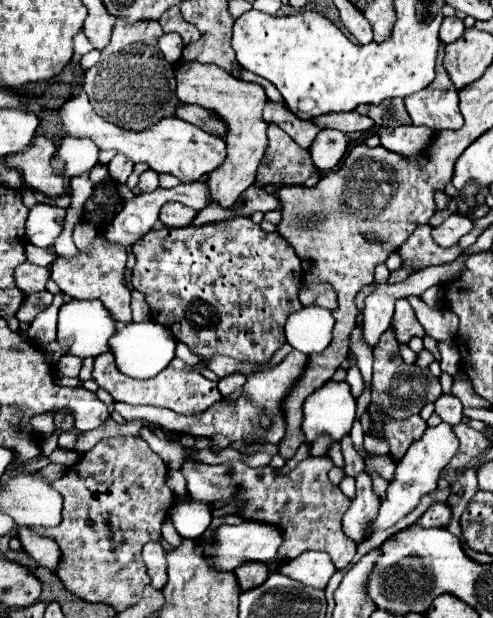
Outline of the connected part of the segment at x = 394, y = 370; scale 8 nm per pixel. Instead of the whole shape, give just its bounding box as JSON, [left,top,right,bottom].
[372,325,442,419]

